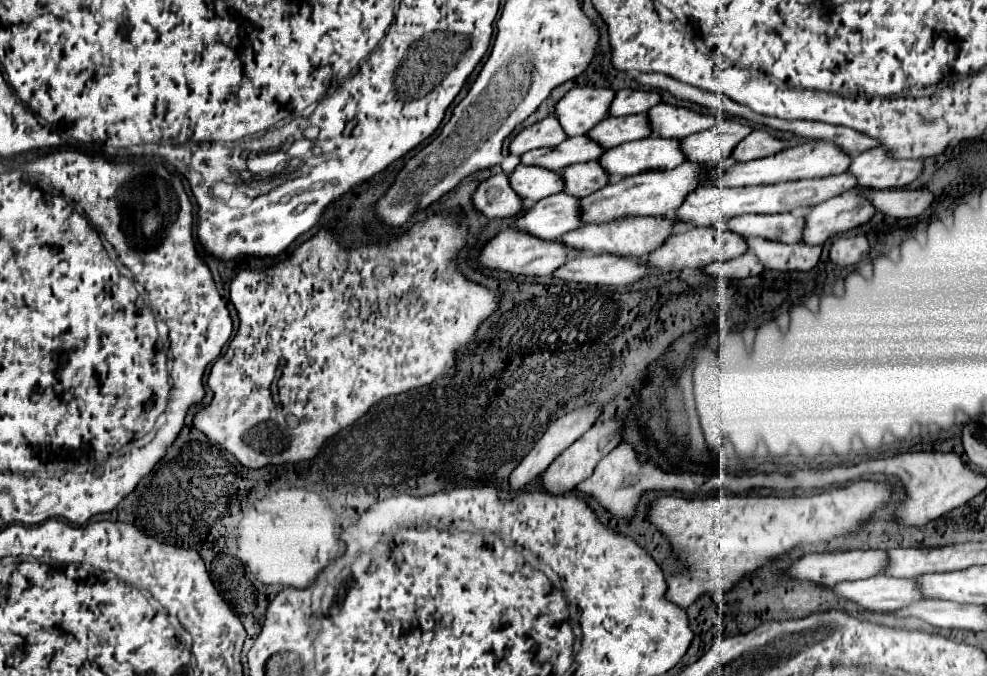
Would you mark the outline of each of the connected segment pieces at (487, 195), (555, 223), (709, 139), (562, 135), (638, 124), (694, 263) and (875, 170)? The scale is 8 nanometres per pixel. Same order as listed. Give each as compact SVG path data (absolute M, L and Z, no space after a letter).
M505 173L483 181L475 191L473 203L485 217L491 219L517 217L523 211L523 199L511 189Z
M567 193L549 195L537 201L523 217L519 217L513 227L519 227L531 235L543 239L559 239L567 231L579 229L583 225L579 199Z
M723 119L715 127L689 135L681 141L681 149L687 161L707 163L715 167L719 161L727 159L731 151L753 131L753 127L743 125L739 121Z
M555 115L545 117L543 121L535 123L533 127L523 129L509 145L511 155L523 155L531 149L539 147L557 147L567 139L567 133L563 131L559 119Z
M639 113L627 117L607 117L603 119L603 123L595 125L587 135L605 149L617 147L627 141L637 141L651 135L649 115Z
M691 227L687 231L681 231L677 235L671 235L671 239L667 239L667 243L659 249L655 249L651 255L647 255L647 265L655 267L655 269L687 269L687 267L707 267L709 263L715 261L727 261L727 259L735 259L743 253L747 253L747 243L741 235L733 233L733 231L717 231L713 227Z
M883 147L857 155L849 173L865 187L873 189L901 189L913 183L923 171L923 159L891 159Z

